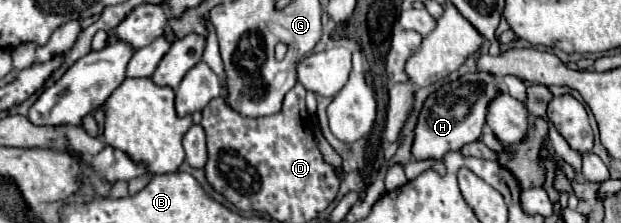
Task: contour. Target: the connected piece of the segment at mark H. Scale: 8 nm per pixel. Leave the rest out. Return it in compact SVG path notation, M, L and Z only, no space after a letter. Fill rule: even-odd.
M475 71L475 73L467 73L467 75L459 77L457 81L445 83L435 93L431 93L427 97L427 101L423 103L417 125L413 129L415 139L413 139L413 147L411 147L411 157L417 161L439 159L447 151L461 151L463 145L469 145L469 143L477 141L479 137L489 149L499 153L503 149L501 143L497 141L497 137L493 135L493 131L489 127L483 129L487 103L497 95L497 91L499 89L495 87L495 79L489 73ZM481 129L483 129L483 135L481 135Z

